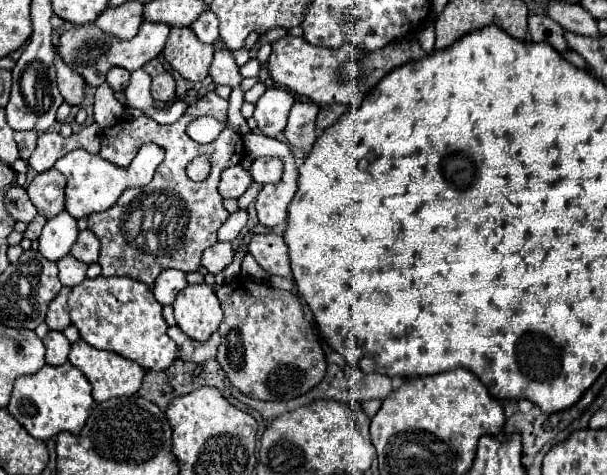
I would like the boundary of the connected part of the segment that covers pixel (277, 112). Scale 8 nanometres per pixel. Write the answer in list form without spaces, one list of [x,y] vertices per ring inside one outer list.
[[[266,89],[266,93],[258,99],[254,119],[266,137],[276,137],[284,131],[294,101],[294,95],[286,89]]]

